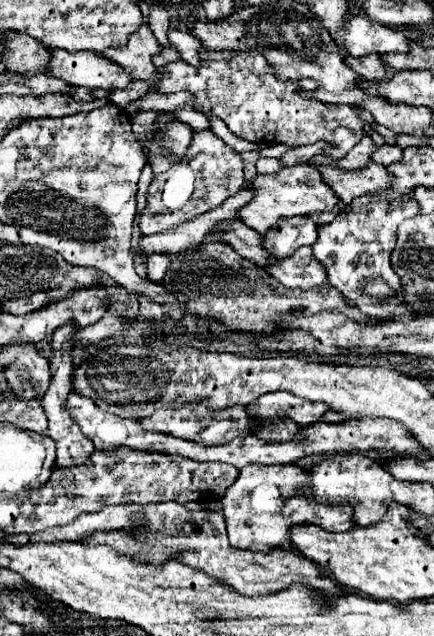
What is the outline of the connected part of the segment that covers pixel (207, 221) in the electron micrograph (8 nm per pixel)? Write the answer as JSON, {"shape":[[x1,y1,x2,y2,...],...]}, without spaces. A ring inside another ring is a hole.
{"shape":[[245,186,241,192,237,192,237,196,231,196,229,200,225,200,219,208,213,208,209,212,205,212,205,216,197,216,197,220,189,220,169,232,161,232,161,234,153,234,153,236,141,236,139,238,139,254,143,254,145,258,151,256,151,254,167,254,167,256,175,256,175,254,181,254,181,252,187,252,187,250,195,250,203,238,207,234,213,232,213,228,225,224,225,222,233,222,233,220,239,220,239,210,249,204,251,200,255,198,255,190]]}

